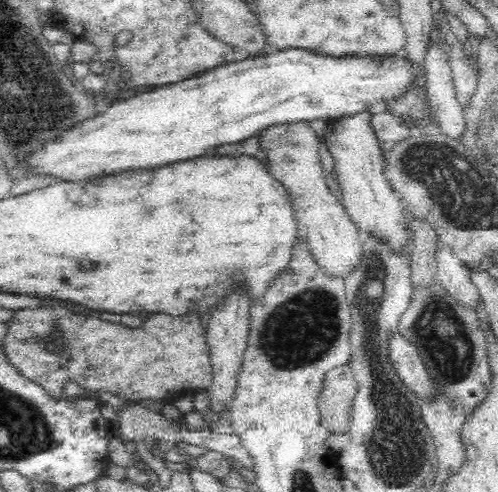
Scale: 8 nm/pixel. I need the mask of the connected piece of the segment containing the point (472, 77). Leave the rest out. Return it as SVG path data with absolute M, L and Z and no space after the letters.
M458 48L449 50L446 61L452 73L452 82L455 84L455 97L461 105L466 104L476 86L476 72L466 63L466 58L462 58Z

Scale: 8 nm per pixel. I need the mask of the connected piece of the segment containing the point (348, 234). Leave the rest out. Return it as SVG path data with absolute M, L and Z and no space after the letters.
M300 120L276 124L258 131L255 136L259 150L265 156L262 161L266 170L286 191L292 217L302 228L314 258L325 270L344 275L354 262L358 262L359 255L362 254L360 242L363 234L341 203L341 199L333 193L332 186L322 172L318 153L321 140L318 139L319 133L309 122L310 120Z

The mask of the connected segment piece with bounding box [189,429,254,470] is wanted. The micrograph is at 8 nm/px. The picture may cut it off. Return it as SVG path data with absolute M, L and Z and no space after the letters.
M202 429L195 432L195 436L189 443L202 446L202 448L210 450L210 452L220 452L238 466L244 466L246 470L254 468L253 458L242 446L239 436L234 432L232 434L216 434L208 429Z

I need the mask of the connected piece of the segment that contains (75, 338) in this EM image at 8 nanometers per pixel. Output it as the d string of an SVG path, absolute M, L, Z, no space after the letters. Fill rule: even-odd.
M188 306L182 314L153 313L139 327L131 329L117 322L80 315L62 307L24 309L16 312L15 317L8 322L9 356L22 375L41 384L44 390L55 396L63 392L67 380L72 380L80 387L92 391L92 395L96 395L94 391L105 390L136 402L146 399L172 402L185 392L209 388L214 380L216 371L210 359L201 316L200 310Z

